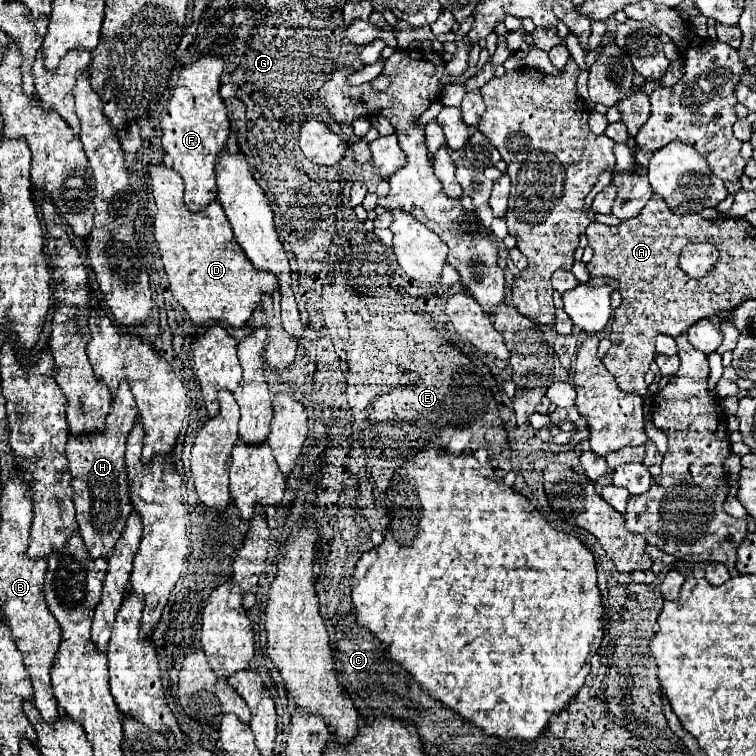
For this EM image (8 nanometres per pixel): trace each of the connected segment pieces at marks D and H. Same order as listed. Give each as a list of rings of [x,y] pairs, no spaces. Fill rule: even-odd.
[[[162,164],[152,170],[150,178],[152,178],[152,192],[154,192],[156,208],[158,208],[156,220],[154,220],[154,238],[156,238],[160,254],[162,254],[162,262],[164,262],[164,270],[168,274],[172,296],[186,310],[186,314],[190,316],[194,326],[202,326],[208,322],[224,322],[232,328],[242,328],[248,322],[248,318],[252,316],[252,310],[260,304],[262,294],[276,292],[278,288],[276,276],[272,276],[270,272],[256,272],[252,268],[252,264],[248,264],[248,258],[244,256],[244,252],[240,252],[240,248],[236,248],[236,240],[232,236],[230,222],[216,200],[206,208],[206,212],[194,214],[184,206],[182,180],[180,180],[178,172],[174,172],[172,168],[166,168]]]
[[[120,384],[116,396],[112,398],[112,412],[108,414],[106,430],[92,434],[90,438],[70,436],[66,444],[66,456],[70,462],[72,488],[74,488],[76,520],[92,560],[108,558],[108,554],[112,552],[112,548],[116,546],[118,538],[124,532],[128,516],[134,510],[128,500],[124,448],[126,448],[128,432],[136,424],[136,416],[138,416],[136,400],[132,400],[132,392],[128,384]]]

